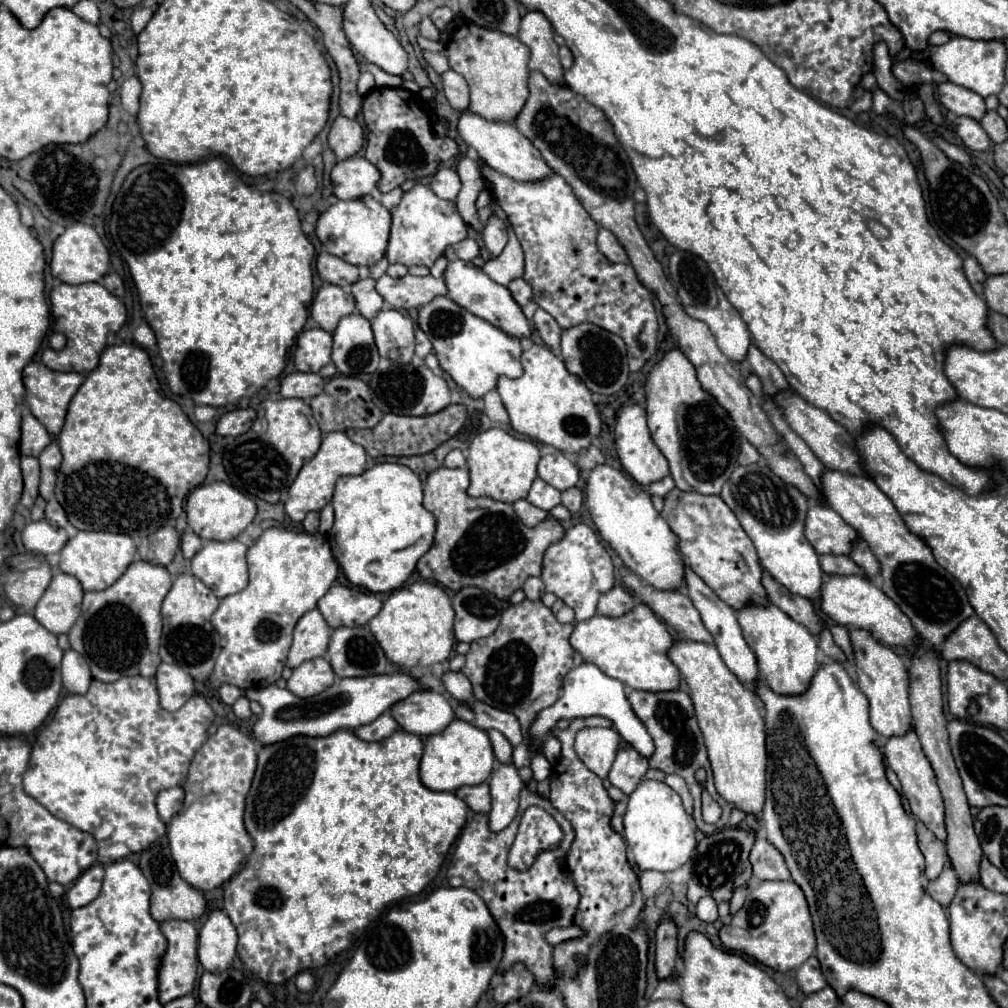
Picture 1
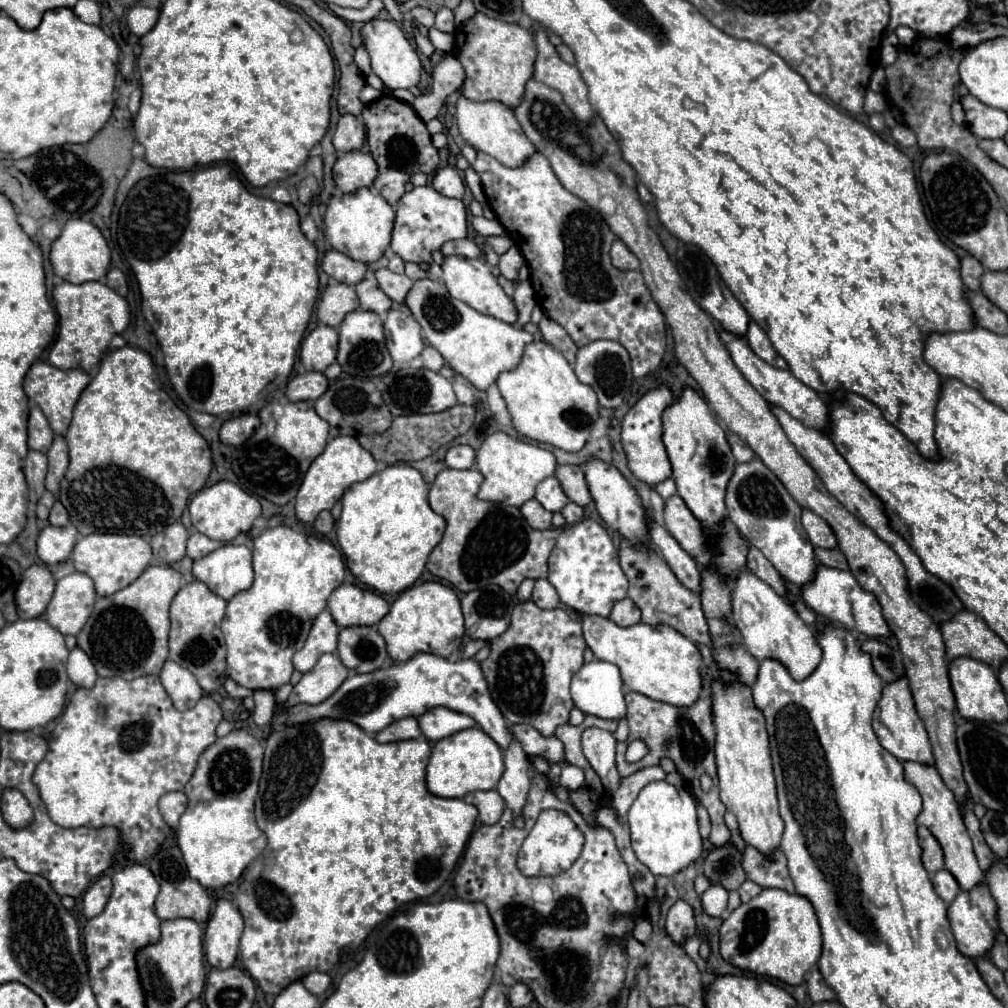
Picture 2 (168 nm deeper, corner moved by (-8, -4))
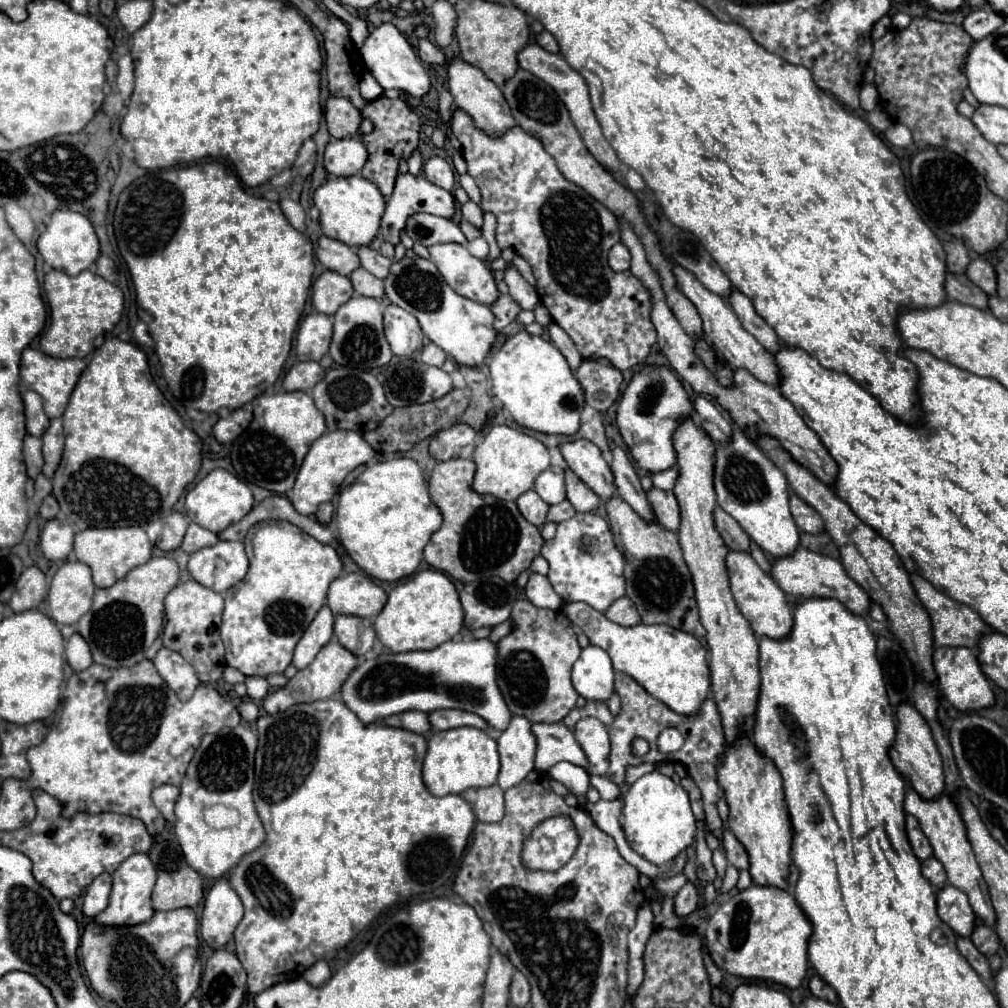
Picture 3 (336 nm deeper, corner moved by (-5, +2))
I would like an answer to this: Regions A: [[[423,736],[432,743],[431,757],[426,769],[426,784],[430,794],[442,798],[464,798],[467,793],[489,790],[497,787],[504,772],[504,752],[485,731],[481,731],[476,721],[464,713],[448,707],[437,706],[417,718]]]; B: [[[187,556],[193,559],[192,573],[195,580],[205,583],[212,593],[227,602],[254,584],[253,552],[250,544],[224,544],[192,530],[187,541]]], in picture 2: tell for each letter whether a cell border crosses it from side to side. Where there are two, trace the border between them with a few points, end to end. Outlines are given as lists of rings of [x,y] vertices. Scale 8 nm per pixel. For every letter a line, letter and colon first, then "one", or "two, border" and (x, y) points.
A: two, border (476, 726), (458, 730), (432, 743)
B: two, border (225, 544), (209, 552), (193, 560)

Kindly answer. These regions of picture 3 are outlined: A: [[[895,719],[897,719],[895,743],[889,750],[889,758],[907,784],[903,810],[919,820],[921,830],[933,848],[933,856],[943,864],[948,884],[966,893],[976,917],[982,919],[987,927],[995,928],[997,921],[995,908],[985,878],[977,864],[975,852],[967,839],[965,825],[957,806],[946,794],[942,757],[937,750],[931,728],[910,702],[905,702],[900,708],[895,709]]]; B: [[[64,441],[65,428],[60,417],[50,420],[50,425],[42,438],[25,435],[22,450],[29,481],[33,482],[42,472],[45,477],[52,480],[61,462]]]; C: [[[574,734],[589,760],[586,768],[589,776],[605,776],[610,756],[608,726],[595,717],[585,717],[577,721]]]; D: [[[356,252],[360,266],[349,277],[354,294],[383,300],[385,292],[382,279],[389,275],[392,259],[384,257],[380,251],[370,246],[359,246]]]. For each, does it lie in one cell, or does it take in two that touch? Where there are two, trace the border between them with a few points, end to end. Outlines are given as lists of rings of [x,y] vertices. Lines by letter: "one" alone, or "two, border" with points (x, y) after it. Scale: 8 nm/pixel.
A: two, border (907, 787), (911, 787), (924, 800), (938, 799), (945, 794)
B: two, border (42, 438), (42, 455), (42, 471)
C: one
D: two, border (359, 266), (363, 266), (381, 279)

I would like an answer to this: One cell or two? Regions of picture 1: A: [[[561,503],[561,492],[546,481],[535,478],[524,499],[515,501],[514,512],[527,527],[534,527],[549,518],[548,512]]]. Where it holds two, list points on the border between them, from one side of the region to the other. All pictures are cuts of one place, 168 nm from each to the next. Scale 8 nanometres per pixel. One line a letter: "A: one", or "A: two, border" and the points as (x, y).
A: two, border (524, 498), (536, 506), (547, 512)

